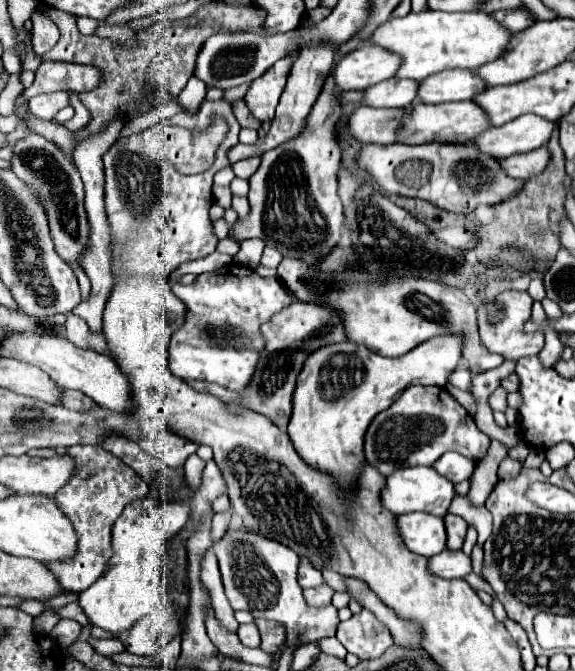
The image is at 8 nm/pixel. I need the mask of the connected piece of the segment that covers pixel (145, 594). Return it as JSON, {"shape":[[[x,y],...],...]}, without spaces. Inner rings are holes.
{"shape":[[[146,496],[124,508],[112,528],[114,556],[108,562],[104,576],[100,576],[88,590],[80,592],[78,598],[78,604],[92,626],[102,628],[116,638],[148,614],[152,602],[160,598],[160,568],[168,538],[188,522],[190,513],[188,504],[166,506],[154,496]]]}

